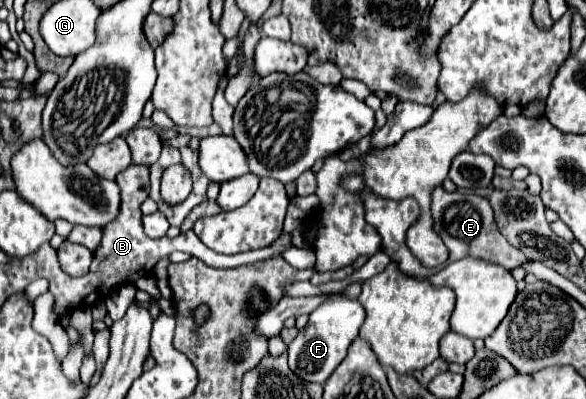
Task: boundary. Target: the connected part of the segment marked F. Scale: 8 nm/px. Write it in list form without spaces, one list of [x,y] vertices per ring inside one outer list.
[[[338,293],[328,297],[328,301],[320,305],[320,309],[314,309],[310,313],[308,325],[288,345],[288,365],[292,373],[296,373],[304,381],[324,383],[346,357],[346,351],[350,343],[358,337],[358,329],[362,327],[362,323],[364,323],[364,307],[360,301],[340,297]]]

